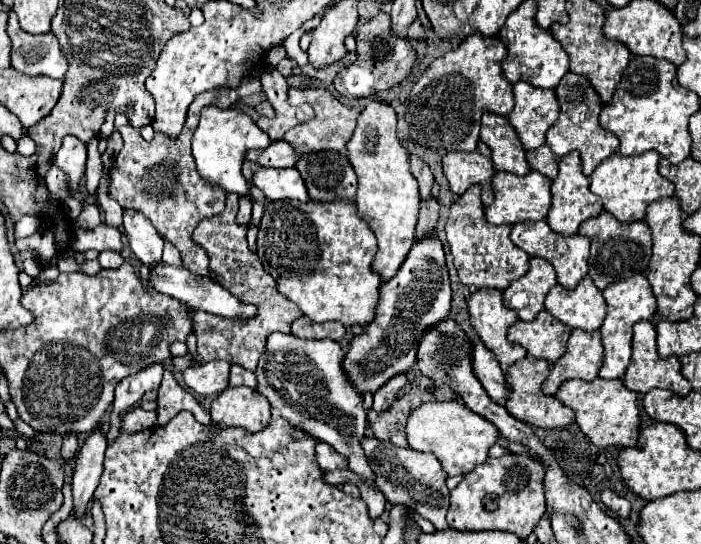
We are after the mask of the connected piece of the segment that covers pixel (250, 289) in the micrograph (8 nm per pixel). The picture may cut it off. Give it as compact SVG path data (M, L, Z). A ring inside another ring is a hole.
M230 193L226 211L216 217L200 221L194 229L192 239L208 251L210 269L220 277L220 285L232 291L232 295L236 295L240 301L256 305L258 315L246 323L234 323L232 319L212 317L210 313L192 313L192 319L194 319L194 333L198 337L198 353L202 361L222 359L254 371L260 355L264 353L264 341L268 339L268 335L278 331L290 333L292 321L296 321L296 317L302 317L302 311L276 289L276 281L264 271L258 255L248 249L246 225L236 223L236 213L238 213L238 195Z

